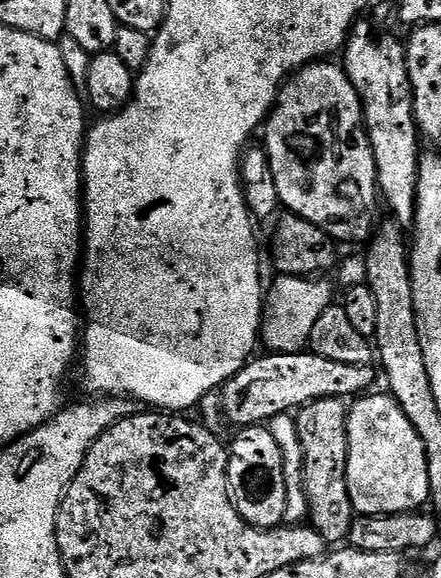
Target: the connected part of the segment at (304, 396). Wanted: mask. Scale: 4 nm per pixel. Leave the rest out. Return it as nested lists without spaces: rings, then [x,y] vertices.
[[[306,349],[303,351],[292,351],[291,353],[287,353],[286,355],[280,353],[265,353],[265,356],[262,359],[257,359],[258,357],[253,357],[248,360],[242,366],[241,371],[239,373],[235,373],[231,376],[228,381],[226,381],[224,387],[220,388],[219,391],[219,411],[222,416],[226,415],[227,418],[230,419],[231,422],[234,423],[234,428],[240,429],[243,427],[256,427],[258,425],[268,424],[269,420],[274,419],[276,415],[283,415],[286,413],[293,413],[300,409],[303,405],[307,405],[311,401],[315,401],[316,399],[326,399],[327,397],[335,397],[336,399],[344,399],[348,400],[350,398],[349,395],[353,395],[352,397],[360,396],[362,393],[368,392],[370,390],[369,387],[373,383],[373,371],[372,366],[369,365],[343,365],[343,361],[327,361],[327,357],[319,357],[318,355],[314,355],[312,351]]]

